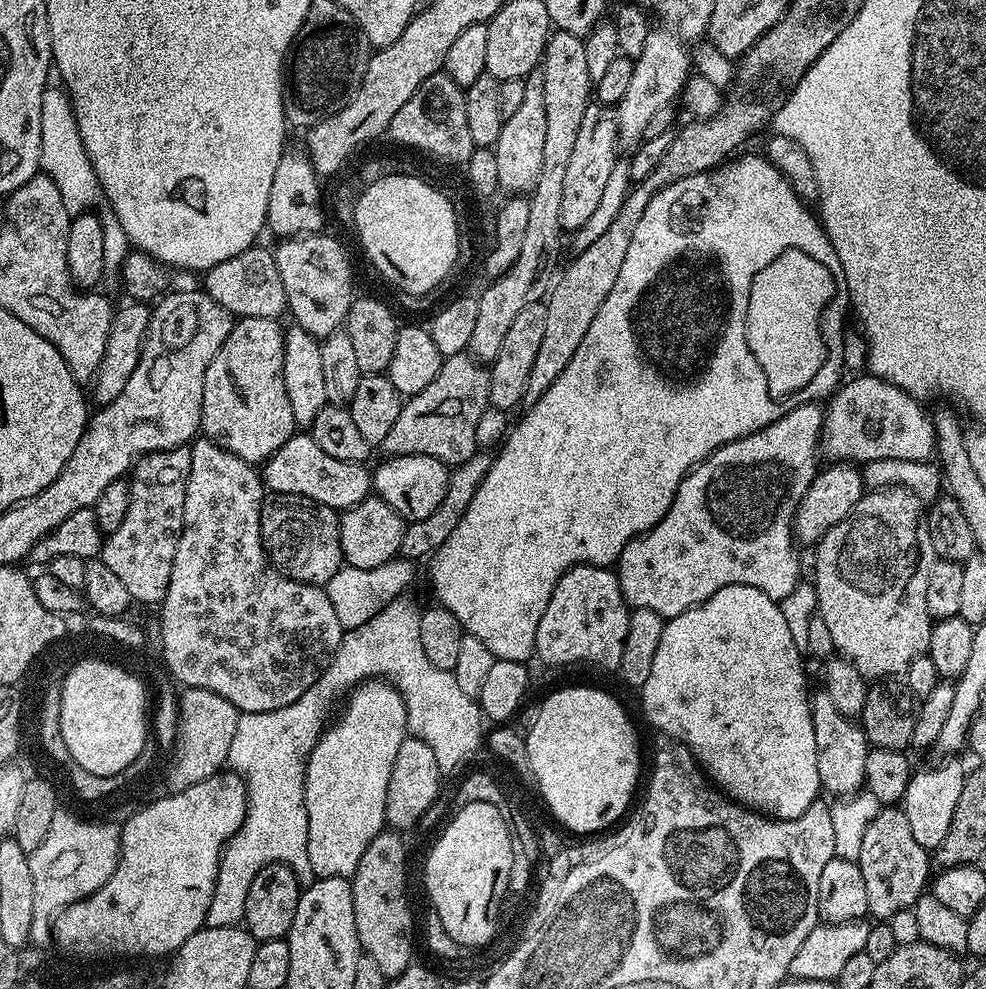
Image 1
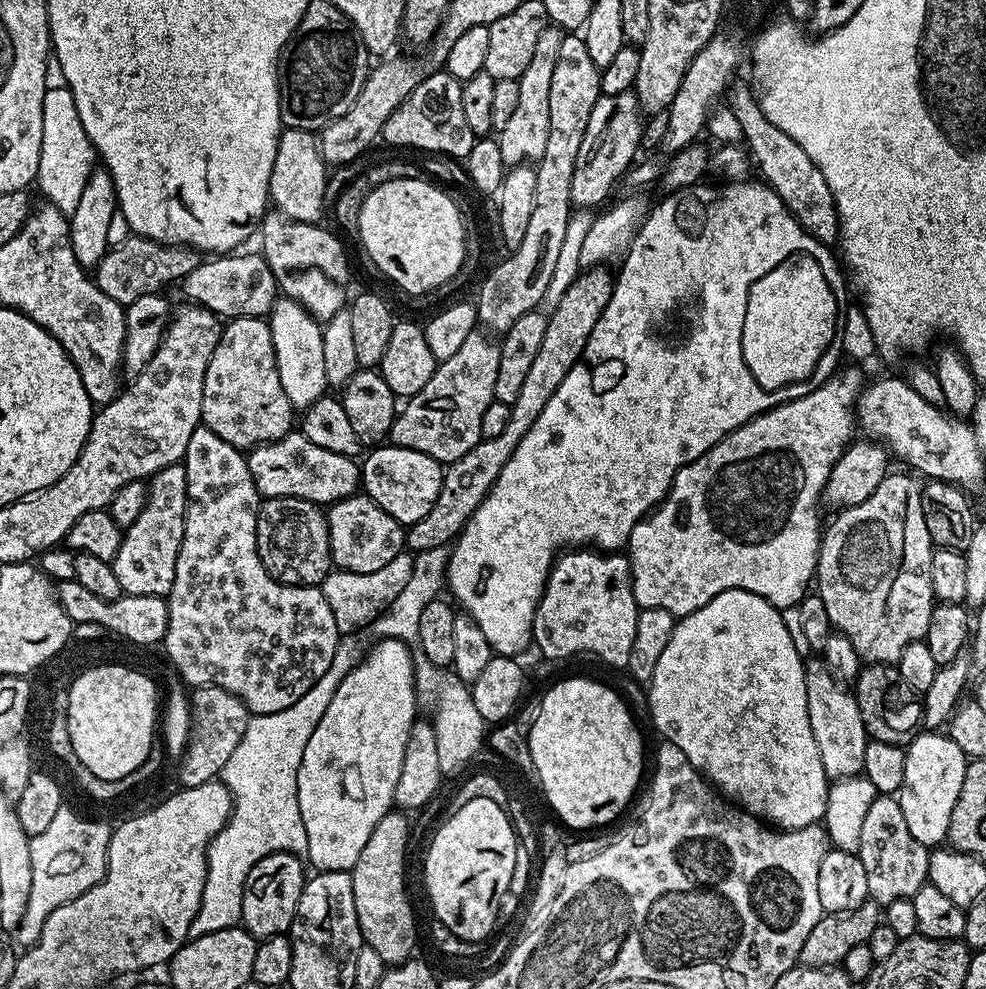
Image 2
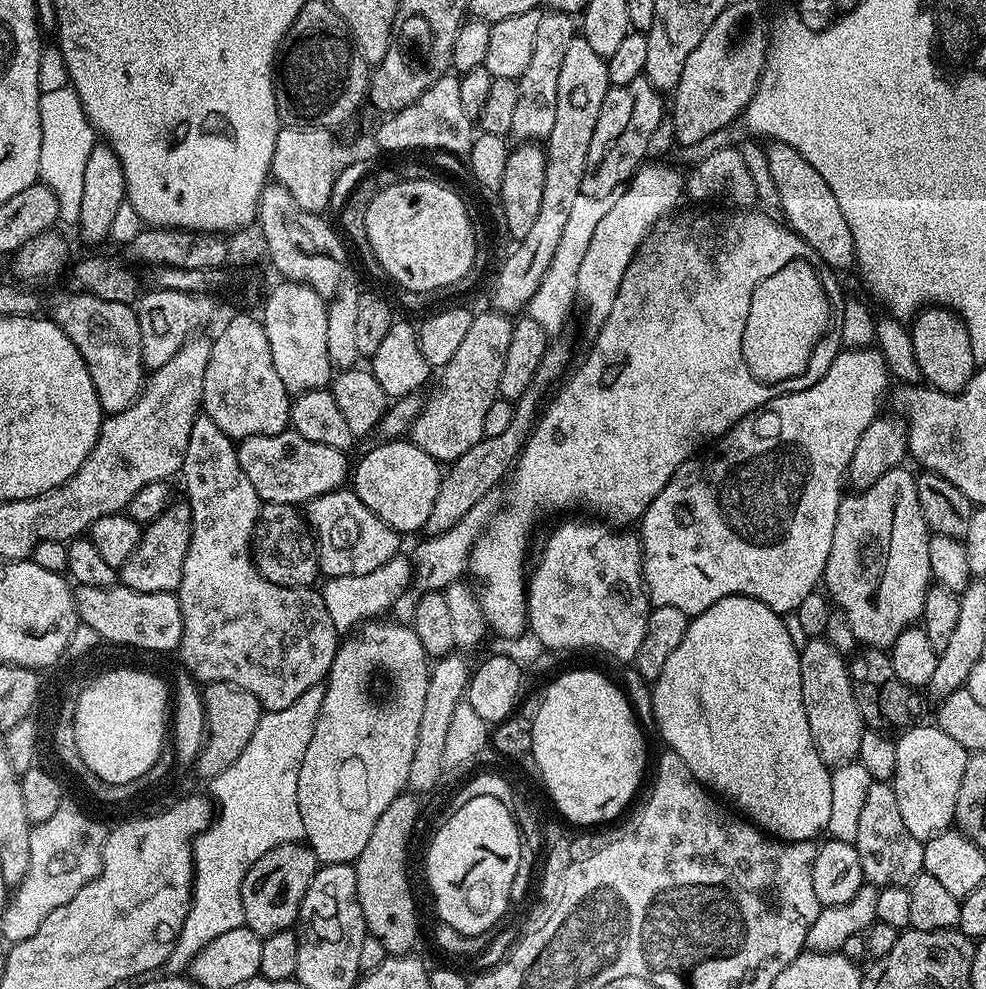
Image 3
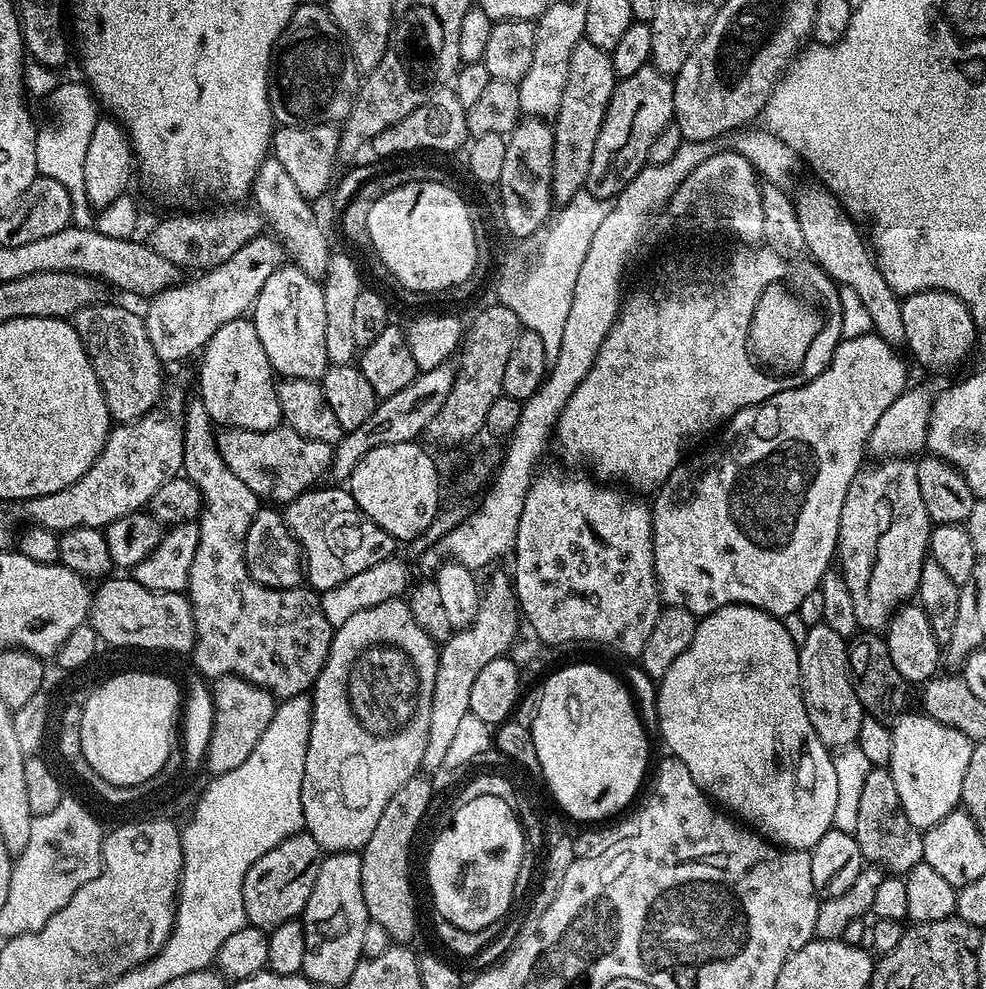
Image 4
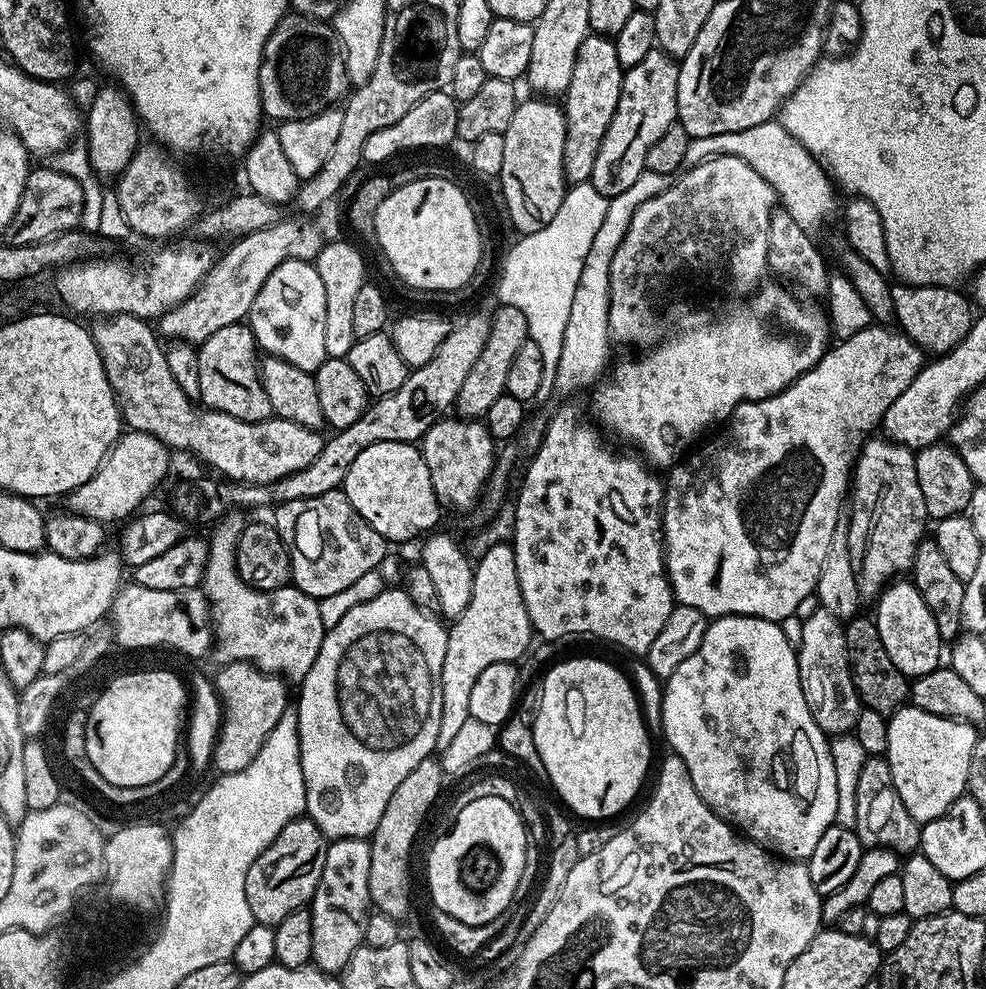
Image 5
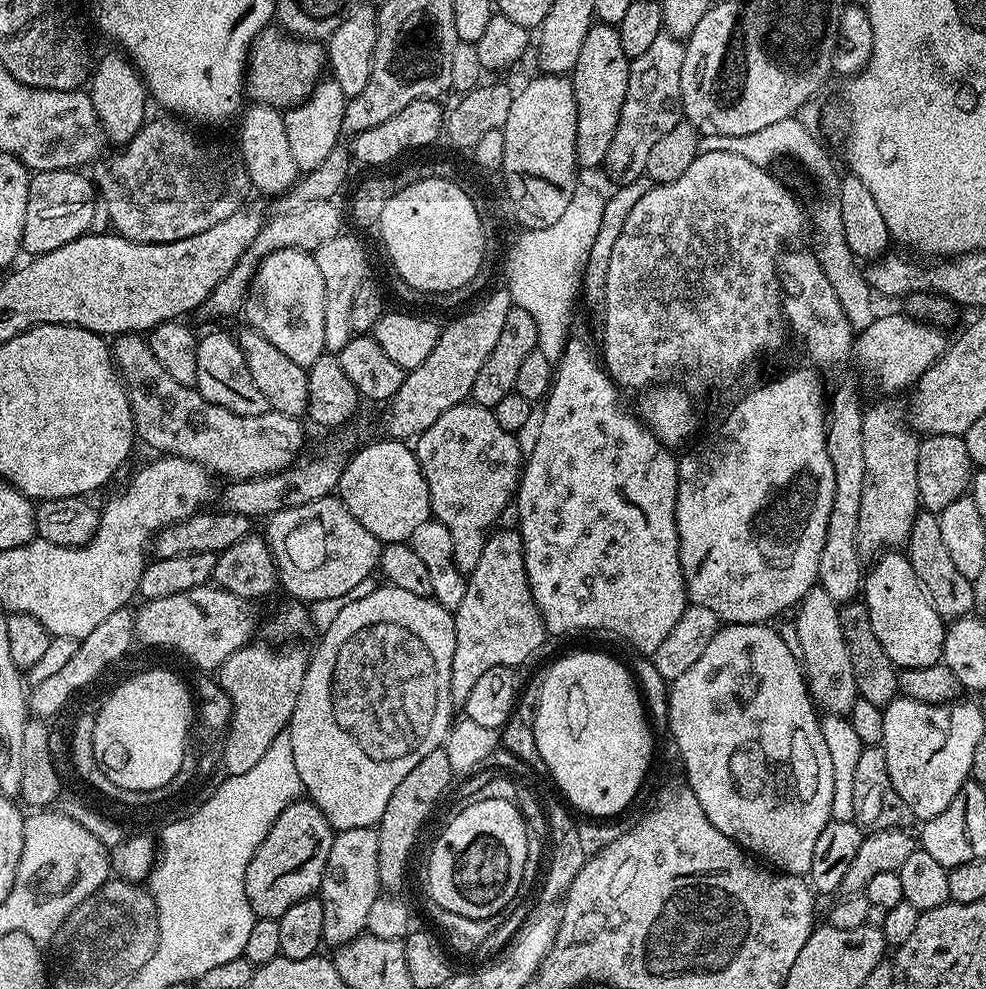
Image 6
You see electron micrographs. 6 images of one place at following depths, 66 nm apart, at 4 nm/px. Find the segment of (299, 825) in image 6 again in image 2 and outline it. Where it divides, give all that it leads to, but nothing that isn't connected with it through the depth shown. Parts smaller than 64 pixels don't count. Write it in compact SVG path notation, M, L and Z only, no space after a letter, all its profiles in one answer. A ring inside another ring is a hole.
M275 852L259 860L254 870L250 870L249 882L242 894L240 924L257 941L283 936L291 929L298 910L298 898L302 898L304 889L304 868L305 861L292 852Z

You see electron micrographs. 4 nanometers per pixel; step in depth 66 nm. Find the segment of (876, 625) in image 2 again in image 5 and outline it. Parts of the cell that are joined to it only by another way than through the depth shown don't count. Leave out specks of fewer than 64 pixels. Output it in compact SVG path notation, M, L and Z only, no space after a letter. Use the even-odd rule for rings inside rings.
M876 438L865 439L862 447L858 452L858 459L854 464L854 475L850 480L850 508L852 504L852 513L846 516L848 522L848 545L850 546L850 566L854 568L854 574L858 580L858 590L861 597L875 598L897 579L901 574L907 573L912 566L912 559L916 553L916 547L920 541L925 539L924 523L929 523L930 517L926 510L926 502L922 502L922 490L918 486L918 470L916 469L916 452L908 448L905 444L895 444L893 440L887 438L879 438L880 440L872 440Z

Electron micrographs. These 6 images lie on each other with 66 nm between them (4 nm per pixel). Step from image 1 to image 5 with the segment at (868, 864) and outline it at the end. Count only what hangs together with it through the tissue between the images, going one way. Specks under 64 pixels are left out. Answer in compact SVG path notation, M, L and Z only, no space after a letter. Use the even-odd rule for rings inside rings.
M869 756L862 766L856 797L858 814L854 831L865 849L888 848L897 854L912 854L919 849L921 825L910 818L910 810L902 806L902 798L898 798L898 790L894 790L894 778L884 756Z

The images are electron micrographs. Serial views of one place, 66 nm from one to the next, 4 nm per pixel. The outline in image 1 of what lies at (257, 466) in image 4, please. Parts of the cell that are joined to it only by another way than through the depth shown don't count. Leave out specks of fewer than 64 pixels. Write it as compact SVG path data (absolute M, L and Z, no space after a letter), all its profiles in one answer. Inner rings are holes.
M294 434L262 465L265 489L272 494L298 494L337 510L353 508L373 491L372 472L364 464L330 458L308 434Z

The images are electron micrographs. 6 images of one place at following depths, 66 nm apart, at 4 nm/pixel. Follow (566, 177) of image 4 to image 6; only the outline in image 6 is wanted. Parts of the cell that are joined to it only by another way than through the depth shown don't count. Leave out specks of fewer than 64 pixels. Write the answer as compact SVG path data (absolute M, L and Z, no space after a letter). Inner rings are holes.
M593 23L592 29L582 41L578 62L572 67L570 79L574 90L574 102L578 106L578 134L576 135L576 163L581 169L600 168L610 150L610 138L622 114L622 102L626 102L626 86L630 78L630 58L622 50L619 27Z

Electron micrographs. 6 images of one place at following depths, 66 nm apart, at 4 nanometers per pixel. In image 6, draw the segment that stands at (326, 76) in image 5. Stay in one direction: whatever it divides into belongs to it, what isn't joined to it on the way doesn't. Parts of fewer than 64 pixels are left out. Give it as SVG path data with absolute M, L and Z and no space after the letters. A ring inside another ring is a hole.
M266 27L256 35L248 50L244 69L245 93L257 104L268 104L281 110L297 108L320 83L327 63L328 53L321 41L301 40L299 36L289 36L279 27Z

